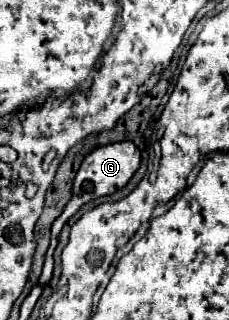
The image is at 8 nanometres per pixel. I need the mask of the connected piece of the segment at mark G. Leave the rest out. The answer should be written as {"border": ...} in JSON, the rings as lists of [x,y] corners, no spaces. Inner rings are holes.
{"border":[[[116,142],[92,150],[74,182],[94,182],[95,198],[114,194],[124,188],[140,166],[140,150],[134,142]]]}

